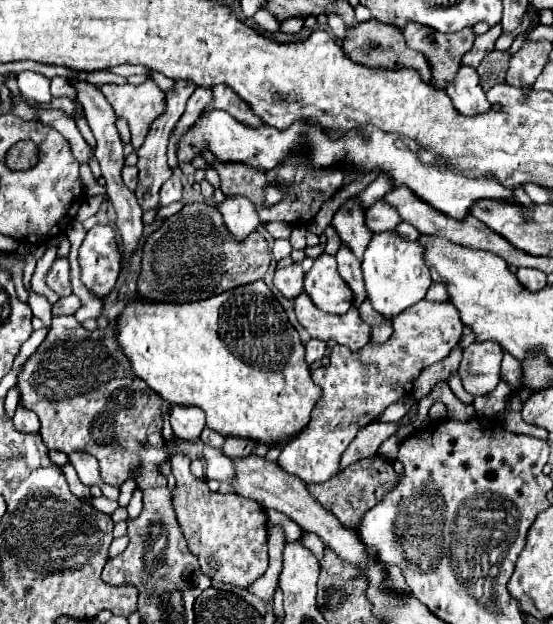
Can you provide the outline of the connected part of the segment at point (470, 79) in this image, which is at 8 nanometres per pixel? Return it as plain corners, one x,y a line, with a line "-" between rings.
460,64
454,80
450,80
446,86
446,94
452,98
454,108
464,116
482,114
488,112
488,108
492,108
480,86
478,72
472,66

